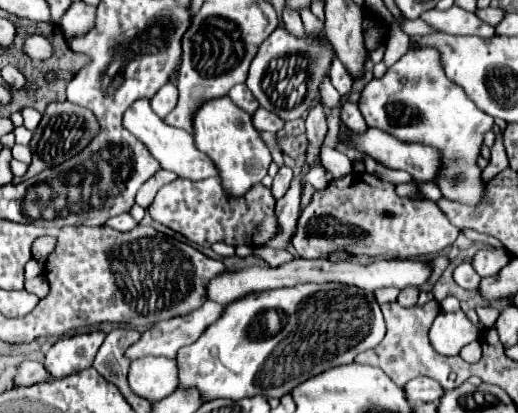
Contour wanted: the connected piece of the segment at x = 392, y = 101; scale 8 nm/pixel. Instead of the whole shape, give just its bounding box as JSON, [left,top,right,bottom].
[358,47,494,203]

